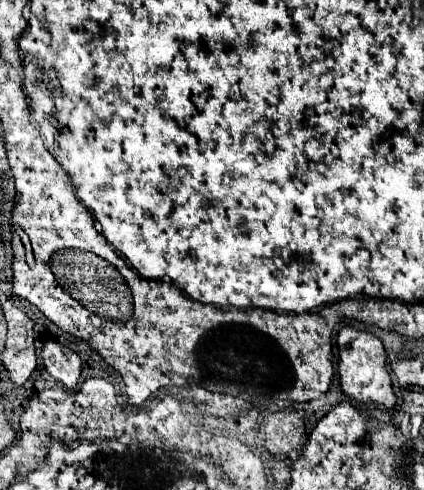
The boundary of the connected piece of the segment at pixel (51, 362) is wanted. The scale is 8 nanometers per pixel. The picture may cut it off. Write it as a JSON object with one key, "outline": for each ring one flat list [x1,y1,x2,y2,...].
{"outline":[[46,342,42,352,42,364,46,368,46,372,62,382,64,388,74,390,82,372,82,360,76,352,72,352,70,348,58,344,58,342]]}

